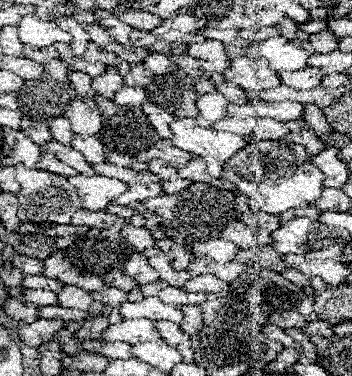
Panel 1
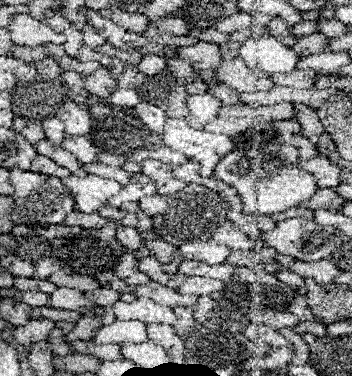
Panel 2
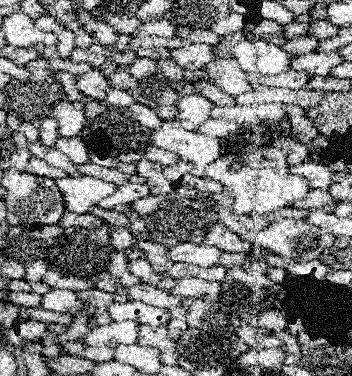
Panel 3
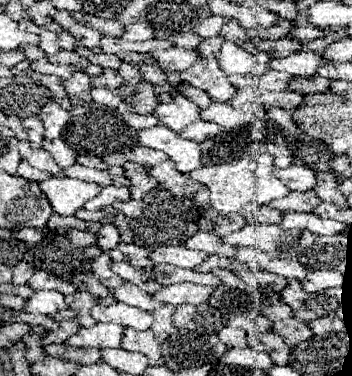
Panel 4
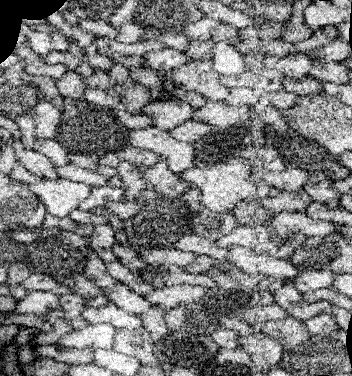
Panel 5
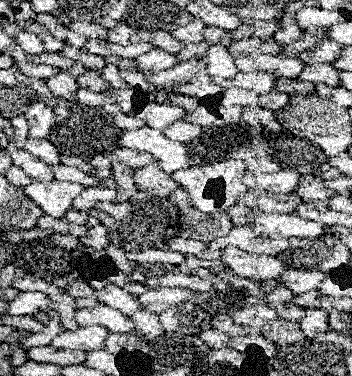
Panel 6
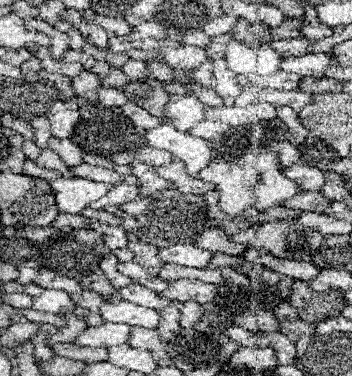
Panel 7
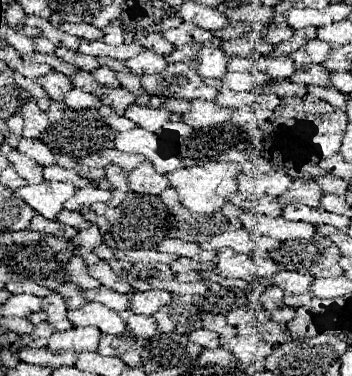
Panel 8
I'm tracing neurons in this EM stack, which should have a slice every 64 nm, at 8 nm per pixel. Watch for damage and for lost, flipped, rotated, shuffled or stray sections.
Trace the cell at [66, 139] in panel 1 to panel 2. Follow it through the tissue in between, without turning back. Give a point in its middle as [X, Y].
[53, 128]

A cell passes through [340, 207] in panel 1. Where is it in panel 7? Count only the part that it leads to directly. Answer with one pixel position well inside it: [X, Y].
[315, 202]

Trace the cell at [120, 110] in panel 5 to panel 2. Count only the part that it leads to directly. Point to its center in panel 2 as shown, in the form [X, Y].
[154, 118]

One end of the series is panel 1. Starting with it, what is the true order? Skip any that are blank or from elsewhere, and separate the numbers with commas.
1, 2, 3, 7, 4, 5, 6, 8

